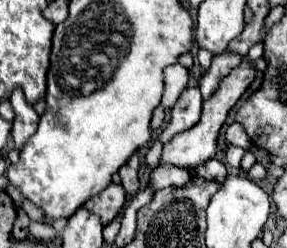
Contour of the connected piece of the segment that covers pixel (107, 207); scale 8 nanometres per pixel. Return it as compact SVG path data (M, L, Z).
M110 183L102 193L90 197L82 207L92 211L94 215L98 215L102 219L102 223L108 225L124 205L126 205L124 187Z

